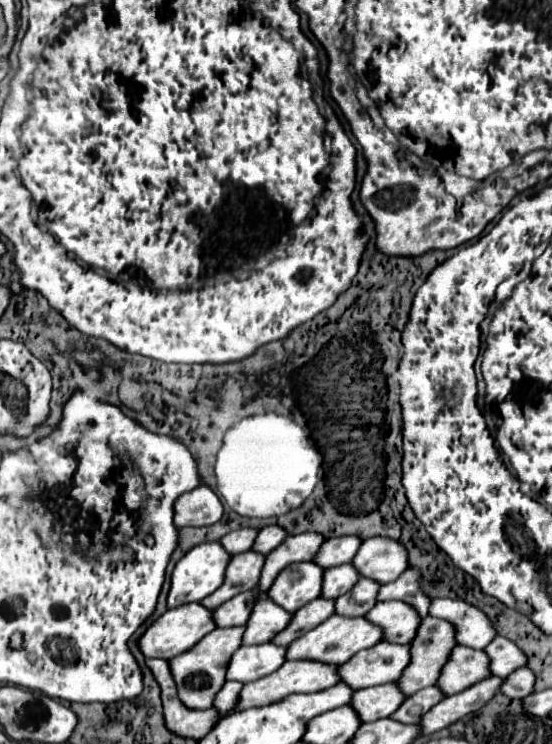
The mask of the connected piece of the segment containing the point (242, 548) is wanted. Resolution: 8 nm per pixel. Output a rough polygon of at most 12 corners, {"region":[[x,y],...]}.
{"region":[[234,530],[222,536],[226,552],[242,554],[252,548],[258,530]]}

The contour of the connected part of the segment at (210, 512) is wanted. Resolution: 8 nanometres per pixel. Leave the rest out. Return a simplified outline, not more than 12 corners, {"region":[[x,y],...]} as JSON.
{"region":[[204,484],[174,502],[174,524],[212,526],[220,498]]}

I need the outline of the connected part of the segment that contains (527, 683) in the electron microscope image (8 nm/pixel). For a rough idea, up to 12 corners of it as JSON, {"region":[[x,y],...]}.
{"region":[[522,666],[504,678],[500,692],[524,698],[534,688],[534,674]]}

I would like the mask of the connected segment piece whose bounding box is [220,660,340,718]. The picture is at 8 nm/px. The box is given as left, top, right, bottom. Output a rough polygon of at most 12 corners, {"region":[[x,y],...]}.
{"region":[[308,660],[242,688],[220,718],[274,704],[290,694],[320,692],[340,682],[338,668]]}

